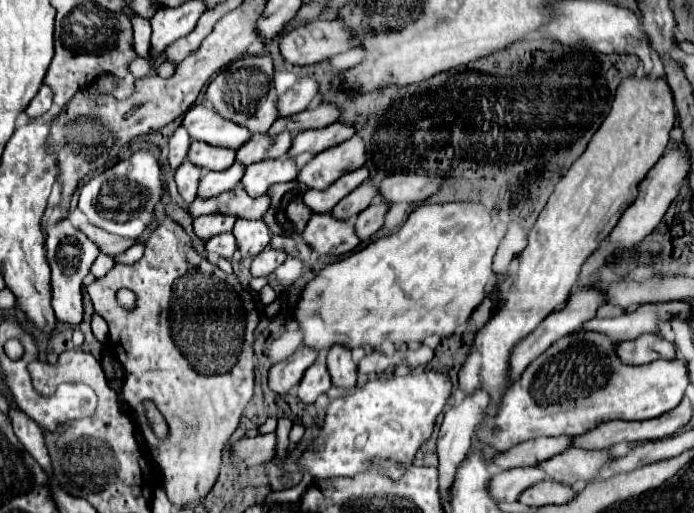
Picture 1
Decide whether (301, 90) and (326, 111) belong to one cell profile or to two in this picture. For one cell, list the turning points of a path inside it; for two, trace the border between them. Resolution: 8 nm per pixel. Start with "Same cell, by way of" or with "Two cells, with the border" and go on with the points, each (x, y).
Two cells, with the border (280, 117), (289, 117), (293, 114), (298, 114), (299, 112), (306, 110), (308, 107), (313, 106), (314, 104)

